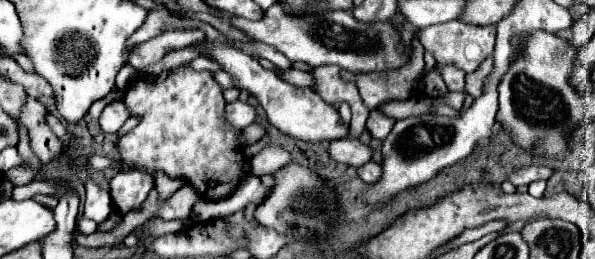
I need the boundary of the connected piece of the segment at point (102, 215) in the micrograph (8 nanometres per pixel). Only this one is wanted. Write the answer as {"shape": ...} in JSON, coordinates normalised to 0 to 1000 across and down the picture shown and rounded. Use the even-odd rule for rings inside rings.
{"shape":[[[155,695],[143,710],[145,768],[141,784],[141,838],[171,861],[188,815],[188,768],[182,737],[171,734]]]}

